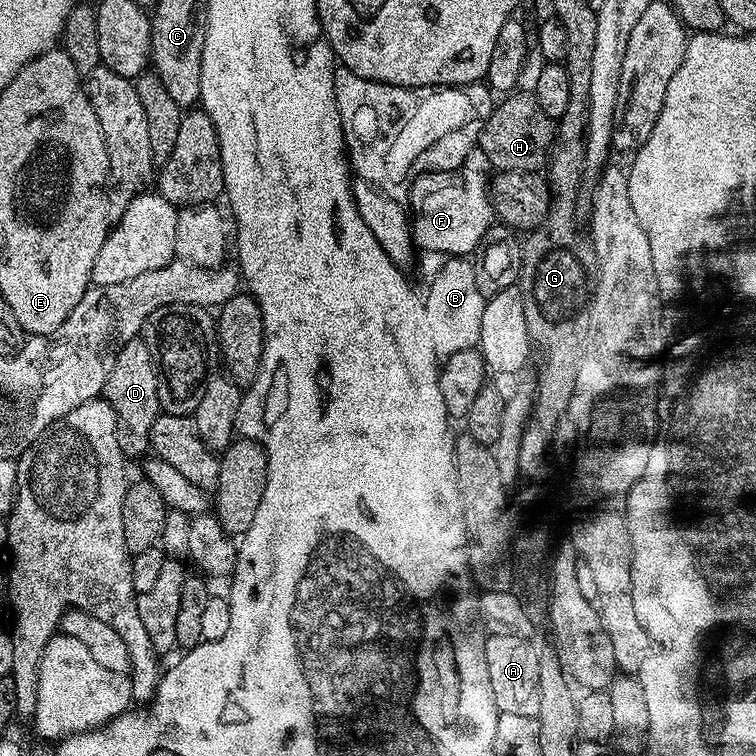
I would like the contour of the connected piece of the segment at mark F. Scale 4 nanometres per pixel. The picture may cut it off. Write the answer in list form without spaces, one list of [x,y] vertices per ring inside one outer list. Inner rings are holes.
[[[461,166],[445,172],[424,172],[412,184],[410,193],[410,223],[412,239],[417,249],[442,252],[448,258],[464,258],[475,253],[484,242],[484,235],[493,227],[492,198],[488,195],[489,181],[476,168]]]

